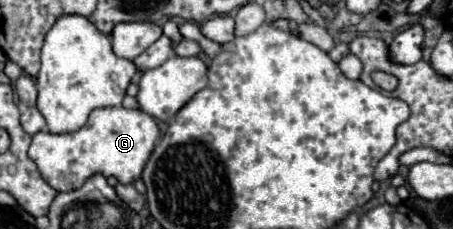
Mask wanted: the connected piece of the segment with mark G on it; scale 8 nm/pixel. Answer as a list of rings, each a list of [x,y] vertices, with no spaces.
[[[120,105],[94,109],[80,131],[58,135],[50,131],[36,133],[28,155],[40,167],[44,181],[56,191],[74,191],[96,173],[102,173],[104,177],[114,175],[120,183],[134,183],[142,175],[144,163],[148,161],[158,137],[160,131],[154,117],[140,109],[124,109]]]

